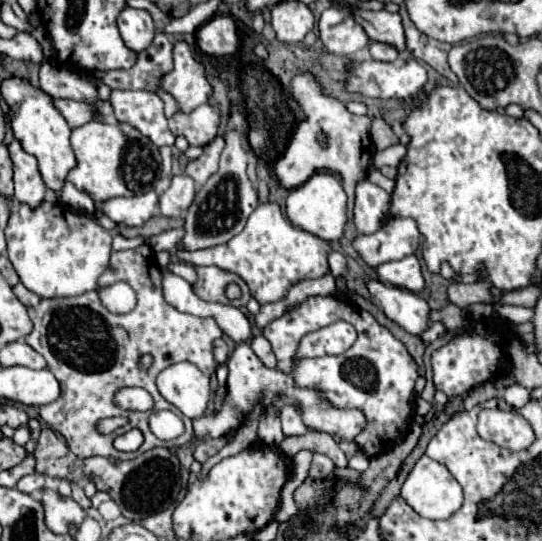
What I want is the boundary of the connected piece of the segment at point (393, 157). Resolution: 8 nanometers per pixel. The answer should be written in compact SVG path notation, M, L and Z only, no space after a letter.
M393 145L393 147L385 149L385 151L379 151L379 153L375 153L375 157L373 157L371 171L381 169L383 165L399 165L399 161L403 159L403 155L405 155L405 147L403 147L403 145Z

